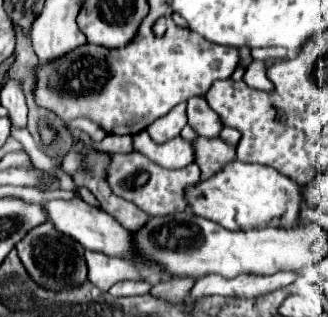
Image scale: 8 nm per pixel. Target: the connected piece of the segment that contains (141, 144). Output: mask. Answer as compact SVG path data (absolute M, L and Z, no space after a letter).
M146 131L132 137L134 151L148 157L152 163L158 163L166 169L182 169L194 161L194 153L188 141L182 137L174 137L166 143L154 143Z

